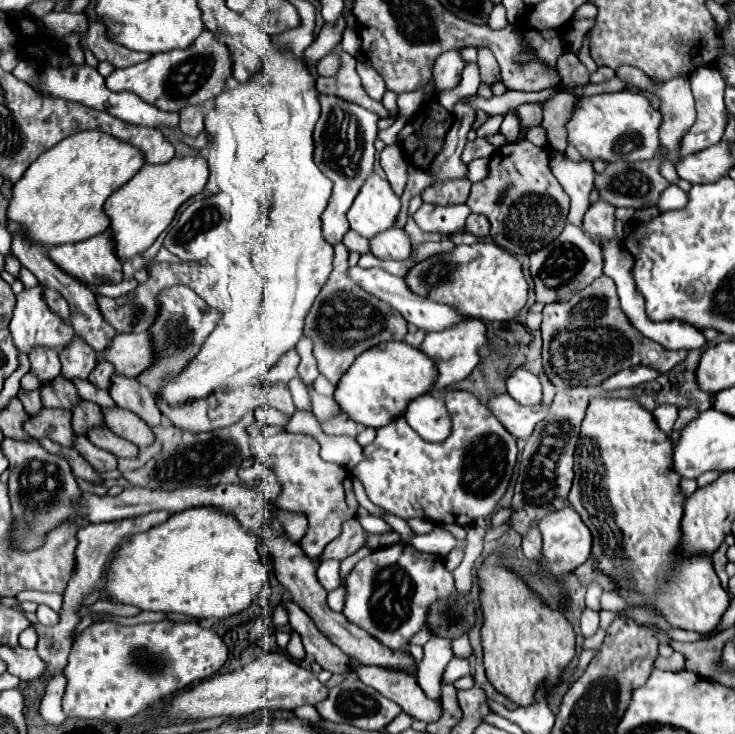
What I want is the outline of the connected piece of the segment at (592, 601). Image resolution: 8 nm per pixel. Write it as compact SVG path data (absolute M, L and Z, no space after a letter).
M590 584L587 588L587 593L585 596L586 607L589 607L597 612L601 611L600 607L600 597L603 590L597 584Z

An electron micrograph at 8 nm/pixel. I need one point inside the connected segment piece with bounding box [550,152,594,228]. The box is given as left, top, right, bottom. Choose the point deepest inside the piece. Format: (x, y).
(577, 178)

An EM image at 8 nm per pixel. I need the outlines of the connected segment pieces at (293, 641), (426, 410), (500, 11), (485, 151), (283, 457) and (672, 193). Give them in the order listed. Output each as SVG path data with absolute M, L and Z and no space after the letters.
M292 630L290 636L292 636L292 638L290 638L288 646L286 646L288 654L294 656L294 658L304 658L304 646L302 646L302 638L300 638L300 634L298 634L296 630Z
M422 394L414 398L406 410L404 420L428 442L442 442L450 434L450 418L440 396Z
M502 4L494 6L488 24L490 24L490 26L506 26L506 24L508 24L508 22L506 22L506 12L504 12L504 6L502 6Z
M474 140L474 142L466 144L466 148L462 152L462 160L464 160L464 164L470 164L476 158L488 158L488 156L492 156L492 152L494 152L492 144L488 144L486 140Z
M278 432L276 436L266 436L266 444L272 454L268 466L276 472L282 484L282 494L274 500L276 506L288 512L304 512L308 516L308 532L300 542L300 548L308 558L320 558L326 544L340 534L344 520L354 518L358 510L358 500L352 488L352 474L348 468L334 462L324 462L320 458L318 442L308 434Z
M670 185L661 195L657 207L661 212L683 208L688 195L676 185Z

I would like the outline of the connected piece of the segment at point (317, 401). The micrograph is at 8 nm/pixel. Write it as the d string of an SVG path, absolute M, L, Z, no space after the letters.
M314 386L308 388L308 394L310 394L310 400L312 400L312 412L316 414L318 422L324 422L326 418L330 418L330 416L334 416L334 414L340 414L340 410L338 410L338 406L334 404L334 400L328 398L328 396L318 394L318 392L314 390Z

